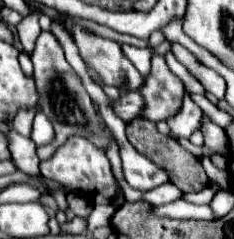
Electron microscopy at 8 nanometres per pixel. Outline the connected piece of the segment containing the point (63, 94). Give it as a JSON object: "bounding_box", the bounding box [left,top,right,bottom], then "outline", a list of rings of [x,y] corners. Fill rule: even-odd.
{"bounding_box":[29,31,115,159],"outline":[[[41,31],[41,35],[35,41],[35,49],[29,53],[29,59],[35,67],[33,79],[35,79],[37,93],[39,93],[39,111],[43,111],[51,119],[53,129],[55,129],[55,139],[49,145],[37,147],[37,157],[49,159],[55,153],[55,149],[61,147],[73,135],[85,137],[95,147],[107,151],[109,143],[113,143],[115,137],[105,127],[105,123],[99,119],[87,89],[83,87],[83,83],[81,83],[79,75],[73,71],[73,67],[67,63],[65,55],[63,55],[63,47],[59,45],[59,41],[55,39],[55,35],[51,31]]]}

